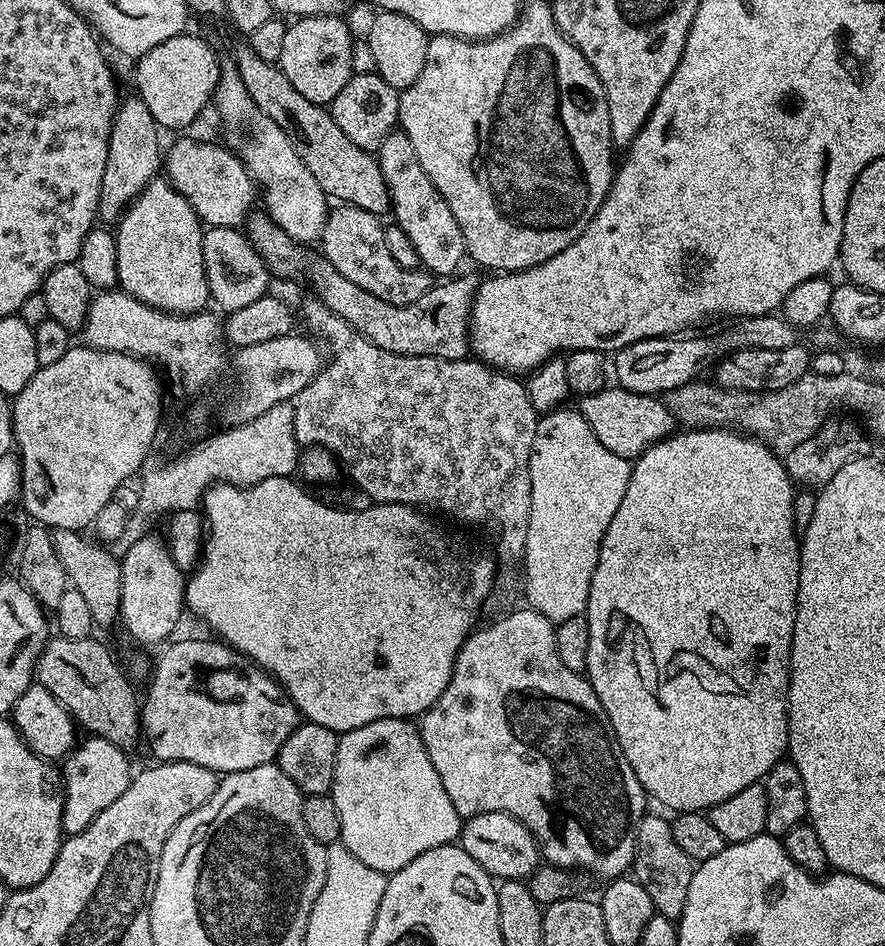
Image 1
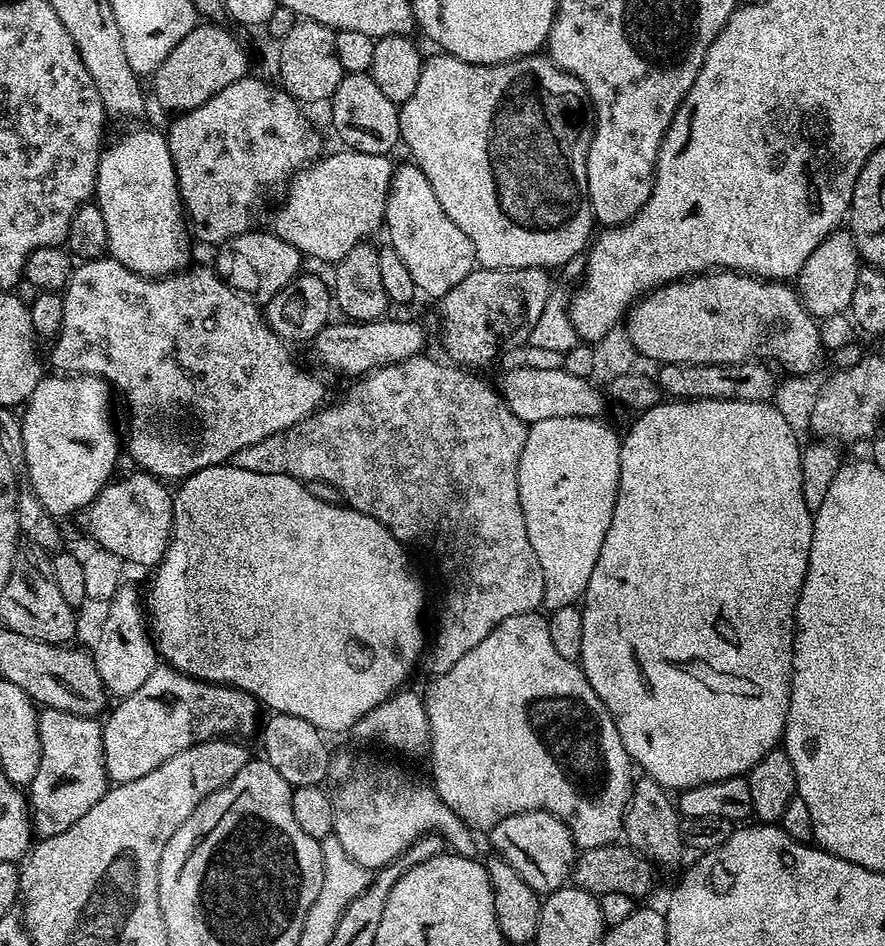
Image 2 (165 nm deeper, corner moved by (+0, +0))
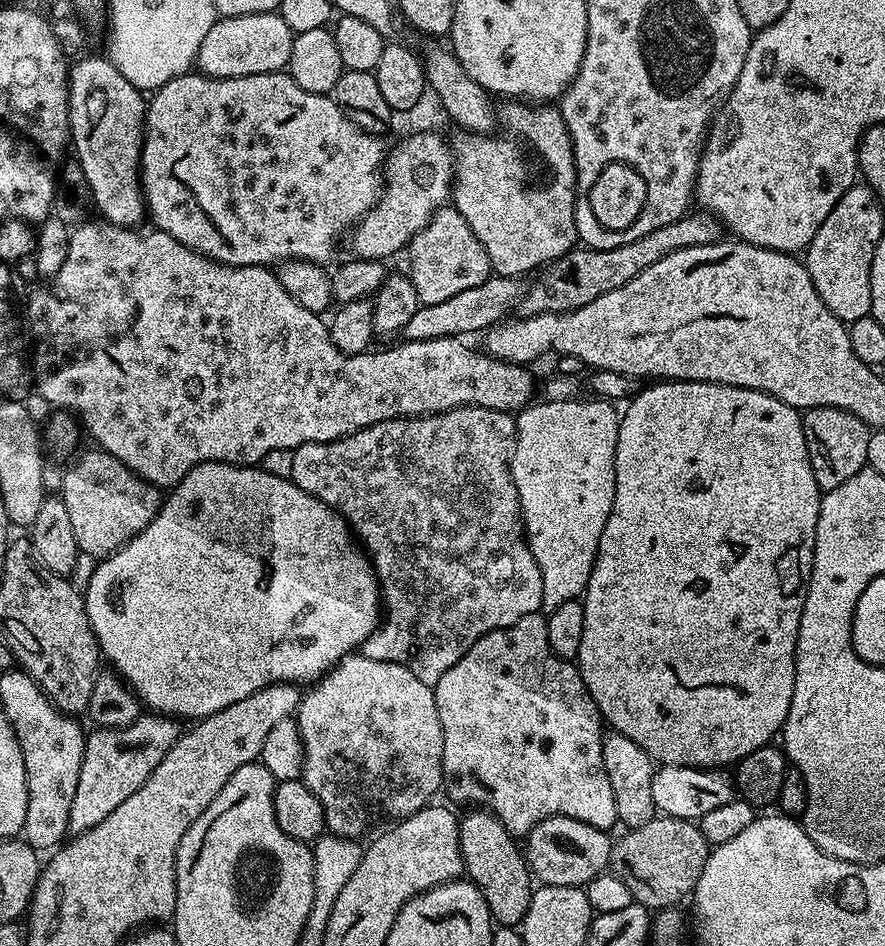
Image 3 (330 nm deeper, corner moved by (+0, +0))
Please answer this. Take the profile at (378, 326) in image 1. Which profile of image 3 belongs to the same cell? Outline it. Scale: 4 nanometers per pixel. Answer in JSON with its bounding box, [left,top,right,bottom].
[518,210,722,317]

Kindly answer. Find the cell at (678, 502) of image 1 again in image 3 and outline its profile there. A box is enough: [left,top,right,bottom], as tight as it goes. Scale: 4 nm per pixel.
[574,380,822,769]

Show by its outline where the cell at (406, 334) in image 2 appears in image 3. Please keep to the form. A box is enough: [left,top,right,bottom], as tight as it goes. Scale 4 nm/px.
[402,275,522,340]

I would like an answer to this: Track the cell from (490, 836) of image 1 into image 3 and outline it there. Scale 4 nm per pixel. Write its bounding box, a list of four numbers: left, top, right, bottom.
[522,816,614,888]

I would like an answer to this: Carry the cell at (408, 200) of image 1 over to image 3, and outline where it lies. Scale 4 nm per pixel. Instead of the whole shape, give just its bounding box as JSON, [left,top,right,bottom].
[407,206,493,305]

